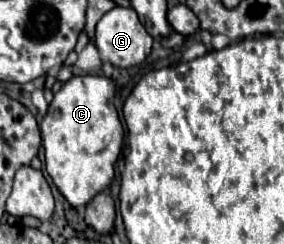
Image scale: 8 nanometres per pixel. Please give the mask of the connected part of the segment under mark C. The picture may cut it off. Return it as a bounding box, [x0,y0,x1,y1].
[41,75,123,207]

